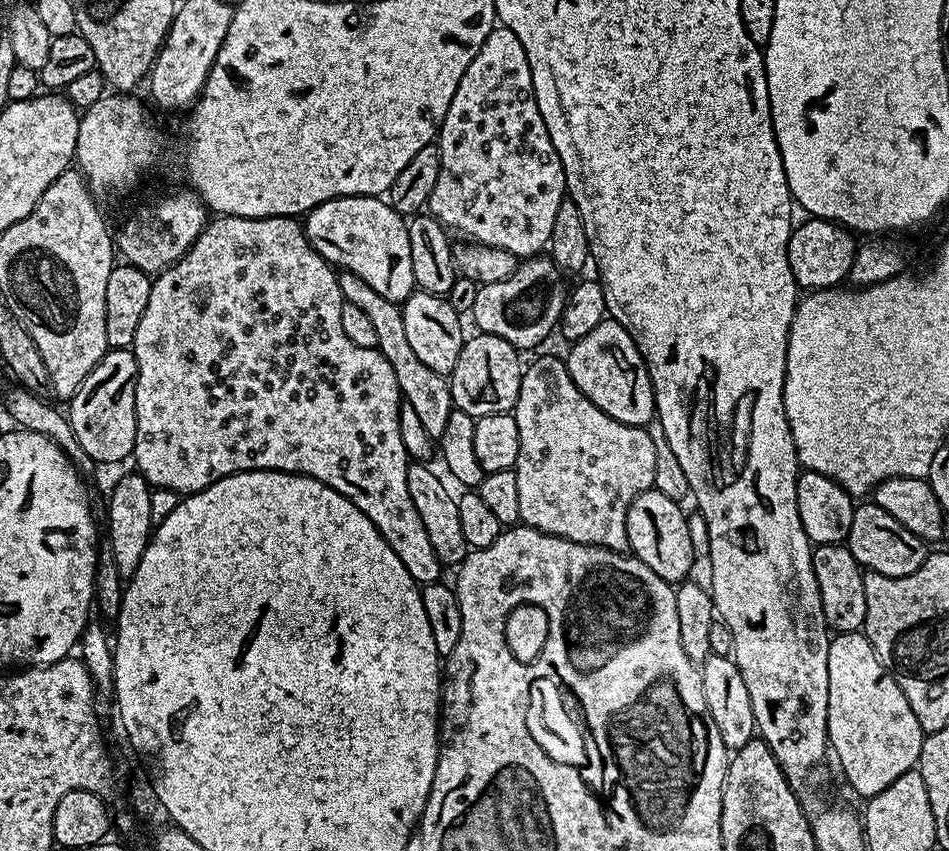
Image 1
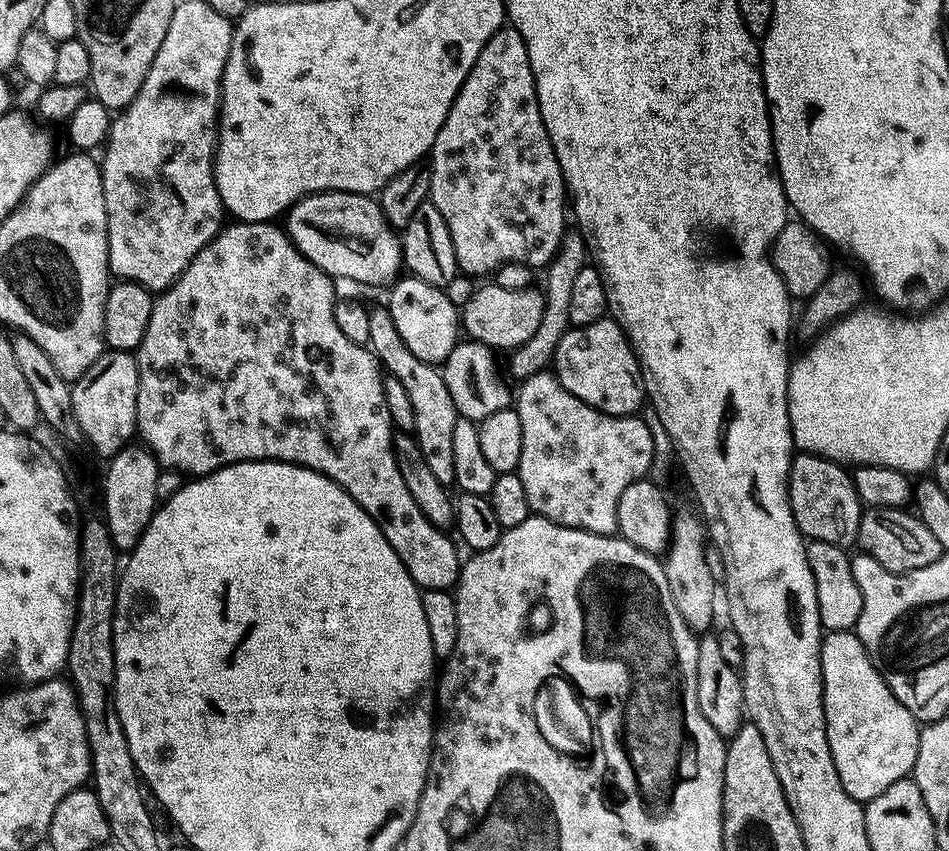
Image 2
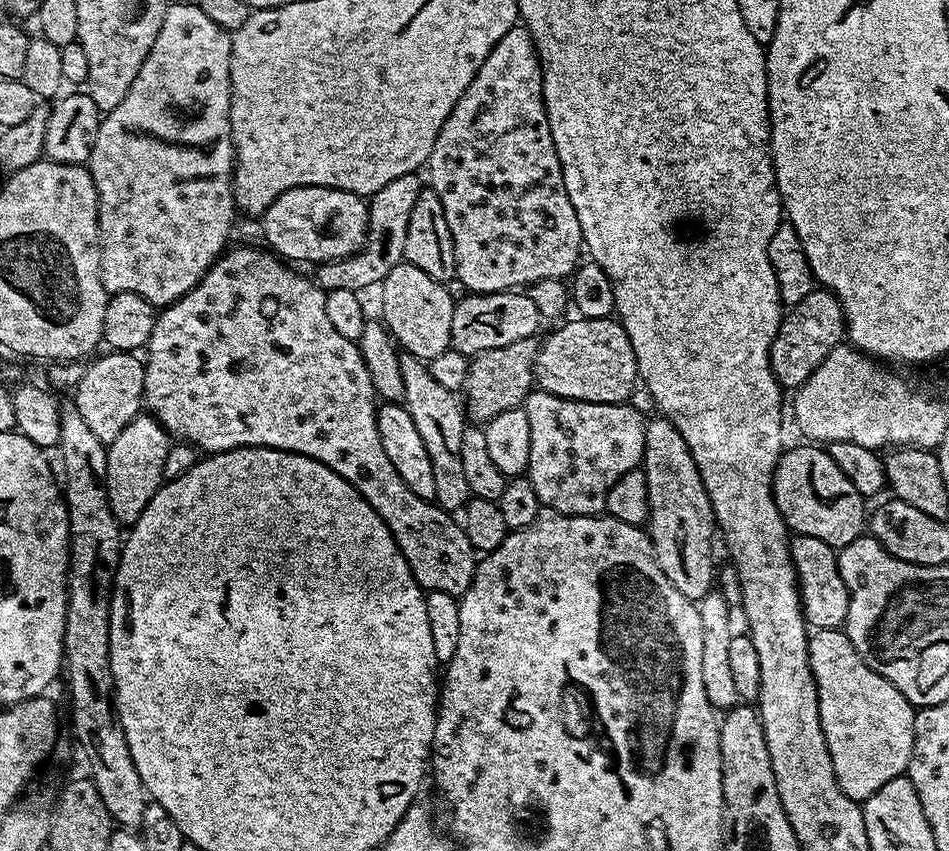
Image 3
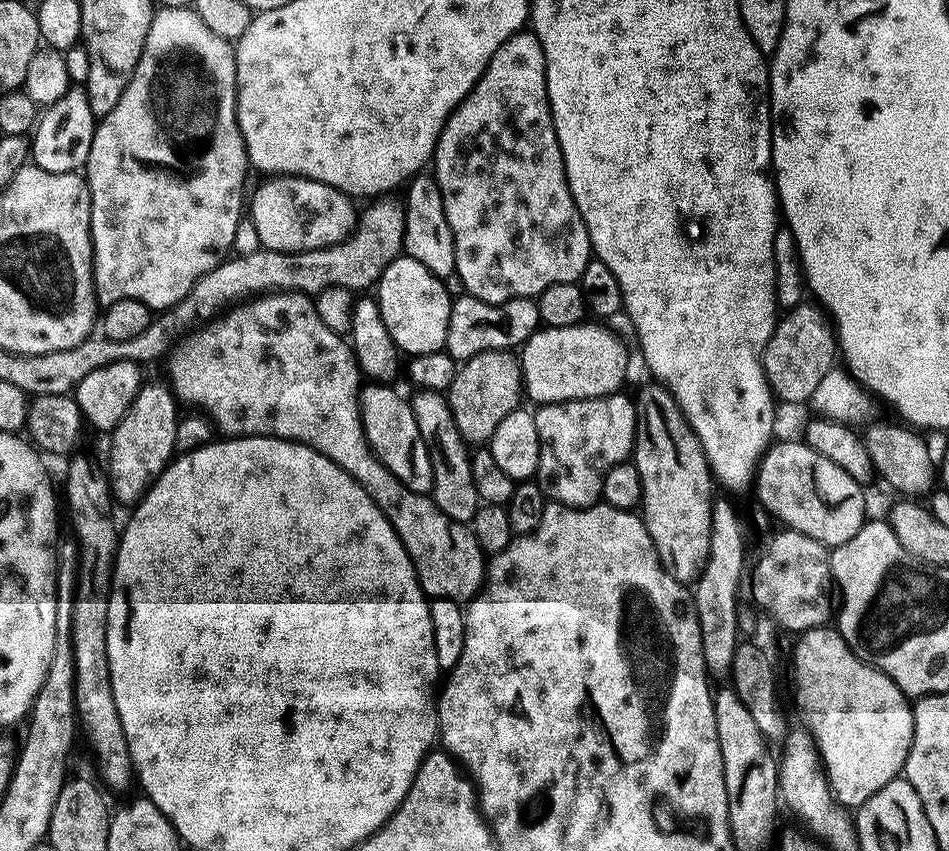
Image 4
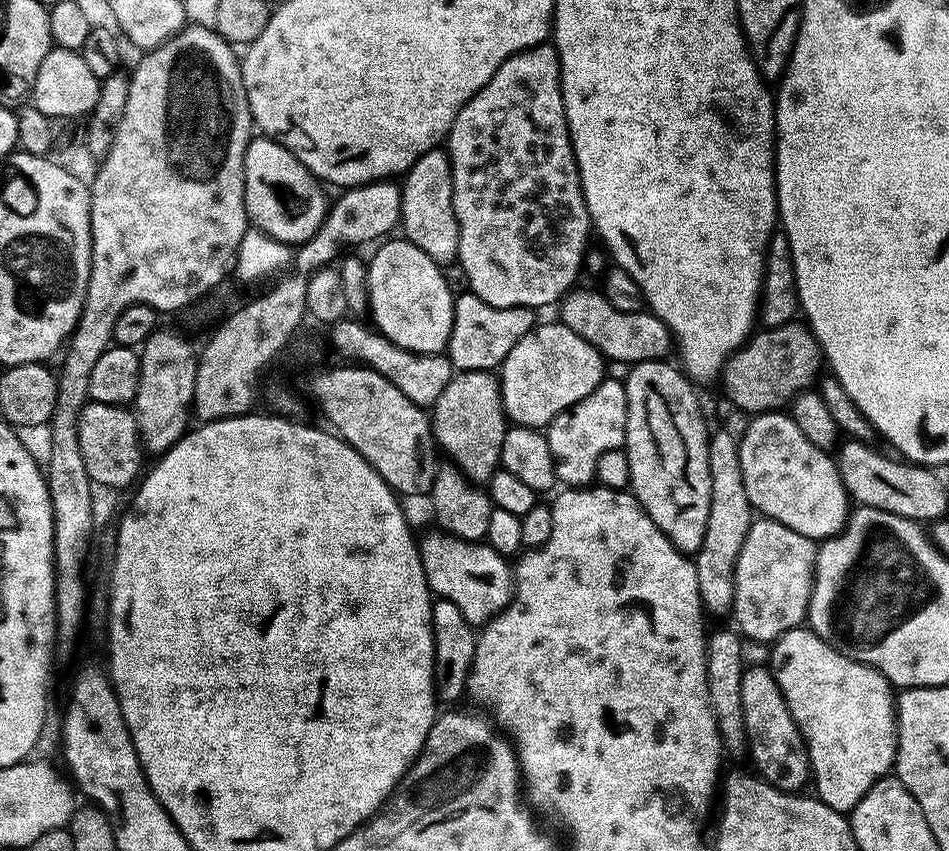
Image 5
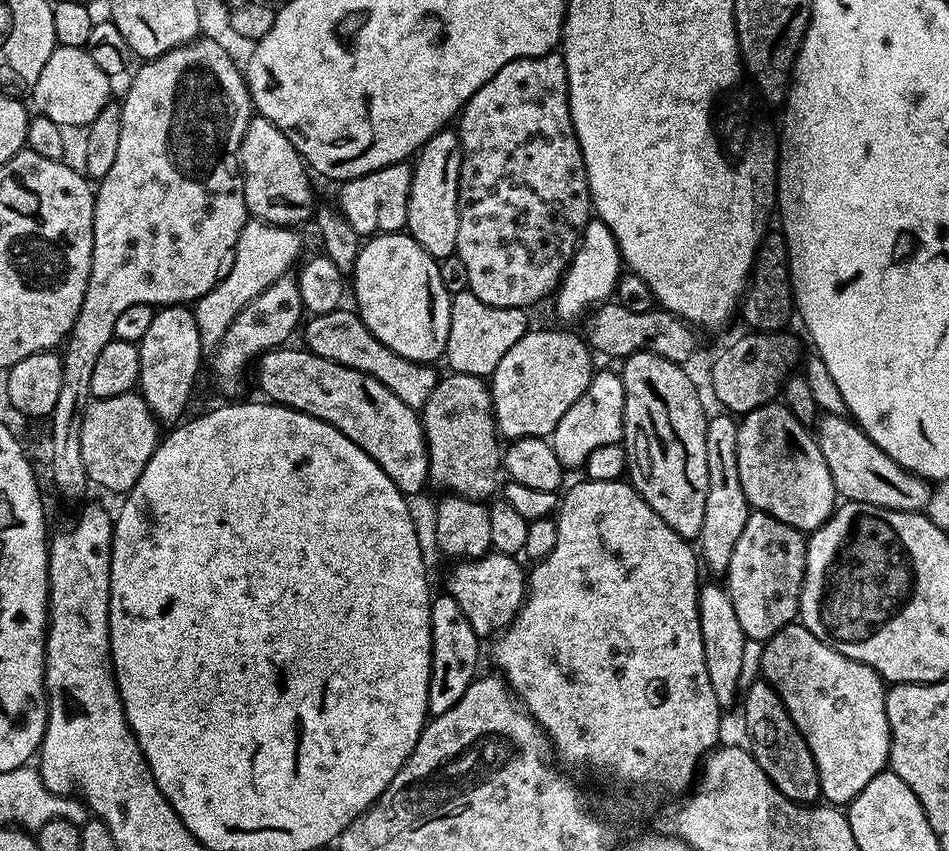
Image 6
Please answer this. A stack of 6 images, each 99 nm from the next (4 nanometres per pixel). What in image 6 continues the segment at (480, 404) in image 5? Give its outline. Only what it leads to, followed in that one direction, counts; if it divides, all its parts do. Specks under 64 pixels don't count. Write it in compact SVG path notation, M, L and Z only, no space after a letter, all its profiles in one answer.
M461 372L447 375L437 379L434 394L422 406L424 438L428 442L428 479L445 488L445 493L484 502L493 495L496 475L502 472L502 440L496 431L492 393L483 376Z

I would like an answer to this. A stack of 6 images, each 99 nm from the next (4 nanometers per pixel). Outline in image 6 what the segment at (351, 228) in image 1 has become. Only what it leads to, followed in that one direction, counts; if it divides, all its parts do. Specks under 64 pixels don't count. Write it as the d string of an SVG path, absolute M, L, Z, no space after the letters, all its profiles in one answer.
M253 115L240 143L239 162L244 174L246 206L255 219L280 224L284 228L301 226L313 219L318 204L312 193L313 177L290 138L286 138L286 134L282 134L282 130L278 130L278 126L271 124L265 116Z

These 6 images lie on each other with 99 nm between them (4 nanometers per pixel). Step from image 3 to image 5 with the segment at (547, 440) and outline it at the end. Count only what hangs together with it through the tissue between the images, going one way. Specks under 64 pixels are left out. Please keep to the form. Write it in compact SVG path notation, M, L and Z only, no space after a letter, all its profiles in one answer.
M604 379L593 392L586 394L586 398L562 409L546 428L550 454L556 464L557 481L569 488L591 485L596 480L596 467L602 454L615 448L623 449L627 421L626 390L619 379Z

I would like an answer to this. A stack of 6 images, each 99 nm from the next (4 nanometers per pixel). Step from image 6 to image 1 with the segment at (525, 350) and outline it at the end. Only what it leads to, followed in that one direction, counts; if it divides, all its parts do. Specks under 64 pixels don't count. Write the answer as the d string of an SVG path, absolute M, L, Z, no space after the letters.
M605 318L601 324L594 326L594 330L590 330L590 334L586 334L586 338L575 341L569 348L572 349L569 350L568 356L566 355L566 363L570 370L570 378L574 378L574 386L578 386L578 390L582 390L582 394L586 394L586 398L590 398L594 406L598 406L598 410L610 414L610 418L623 424L648 426L653 423L656 414L656 399L650 382L648 366L634 338L630 338L628 331L618 321Z

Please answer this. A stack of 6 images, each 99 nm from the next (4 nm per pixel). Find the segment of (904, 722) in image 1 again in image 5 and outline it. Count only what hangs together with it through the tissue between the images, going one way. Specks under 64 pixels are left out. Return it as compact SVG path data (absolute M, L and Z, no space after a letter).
M801 626L799 628L792 628L789 632L784 633L775 641L774 647L776 649L772 652L772 661L770 667L776 673L776 681L782 690L782 694L786 698L786 706L790 706L790 714L794 718L796 725L800 727L800 732L804 736L804 744L808 748L808 762L810 765L810 776L814 781L816 780L815 795L826 806L830 806L836 812L845 814L851 813L852 809L866 793L868 793L879 780L885 779L893 771L896 763L896 705L894 703L894 688L888 683L886 677L881 672L877 672L869 664L860 664L857 660L852 659L851 656L845 654L835 643L827 644L823 640L819 631L813 630L808 626Z

